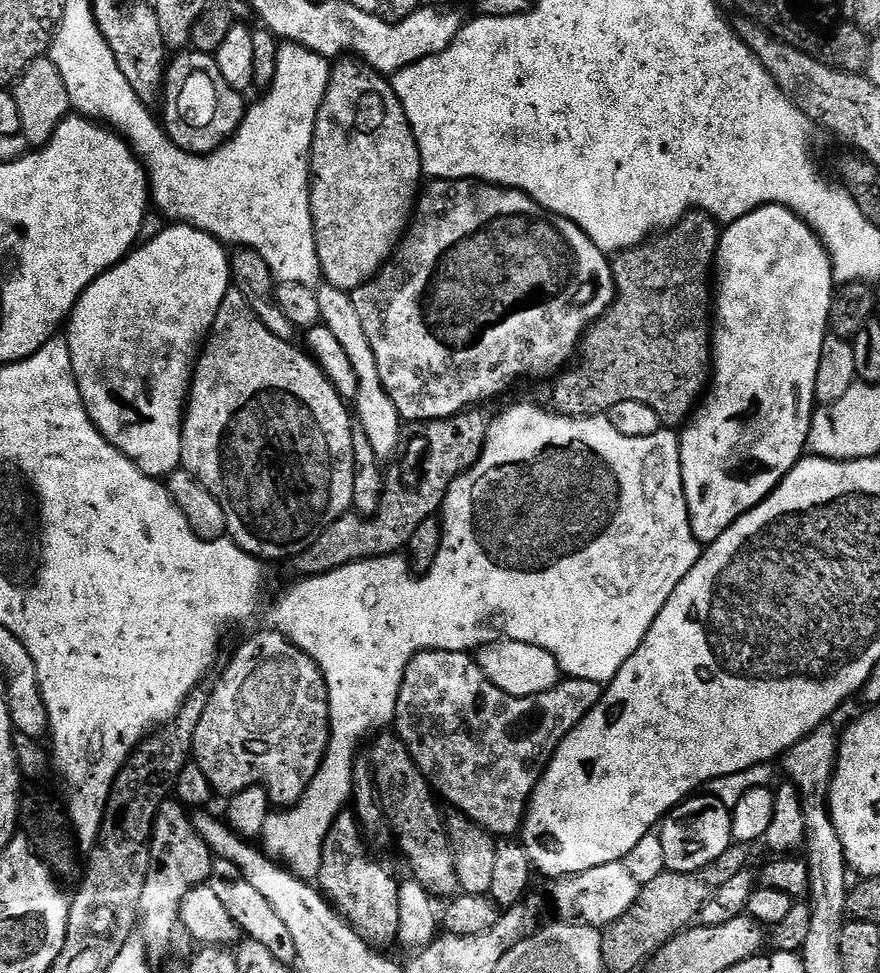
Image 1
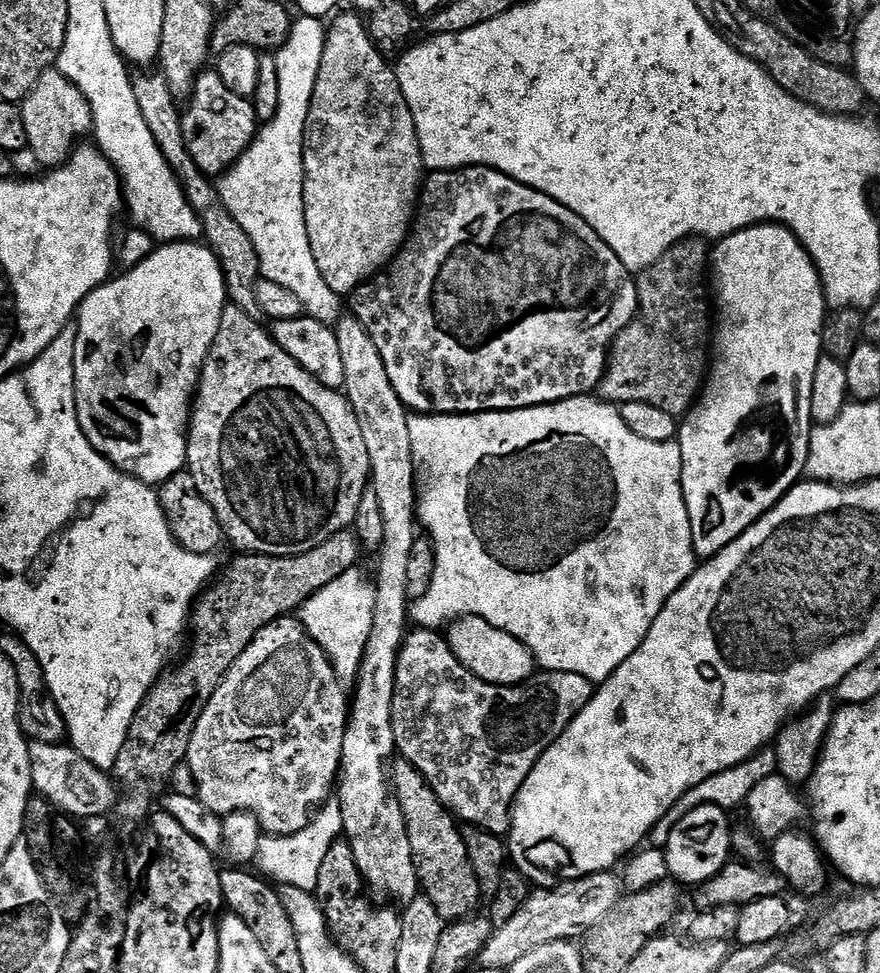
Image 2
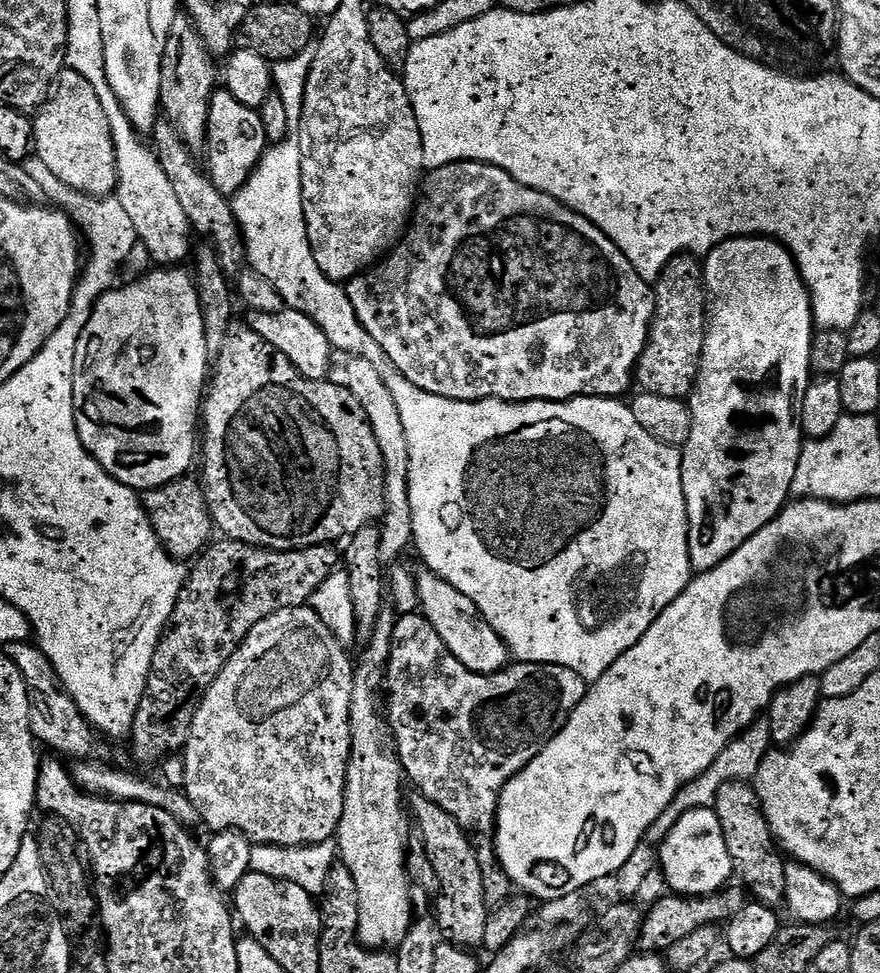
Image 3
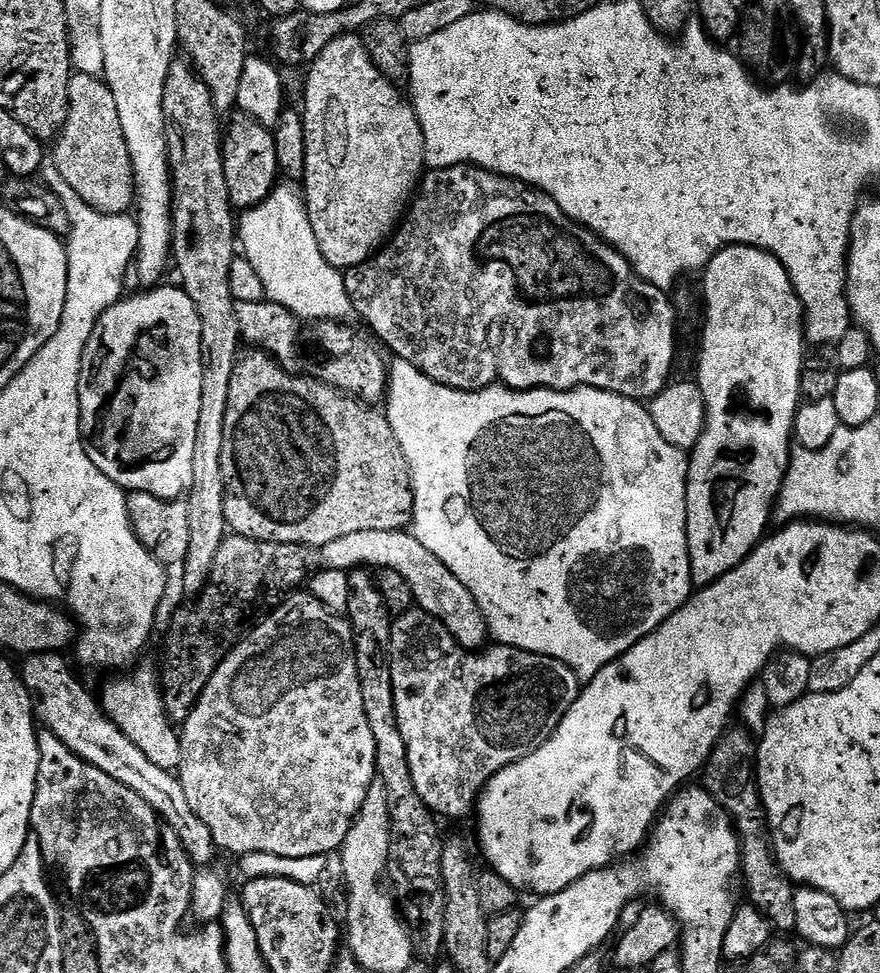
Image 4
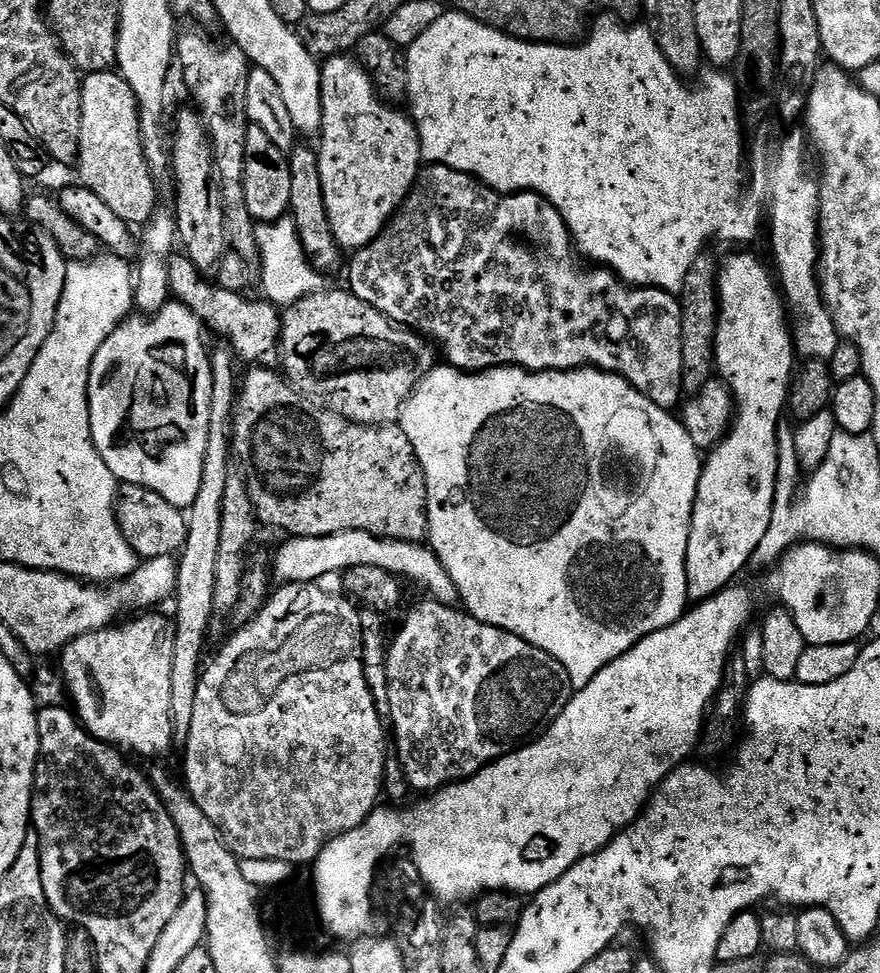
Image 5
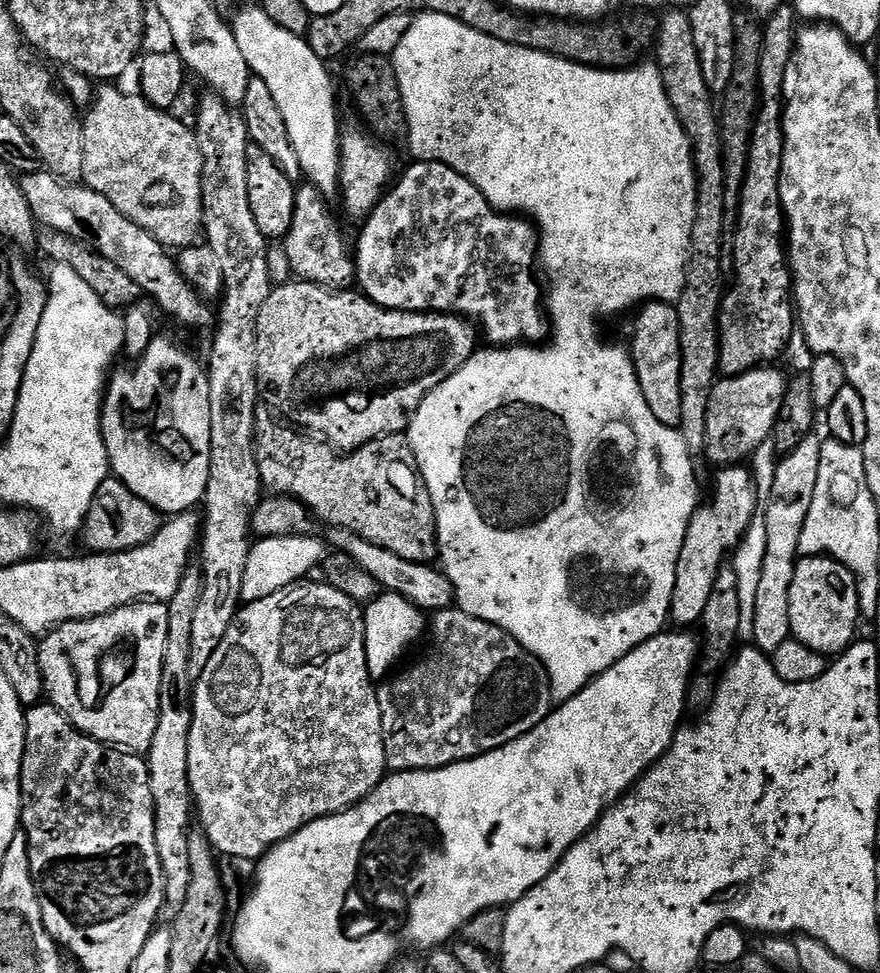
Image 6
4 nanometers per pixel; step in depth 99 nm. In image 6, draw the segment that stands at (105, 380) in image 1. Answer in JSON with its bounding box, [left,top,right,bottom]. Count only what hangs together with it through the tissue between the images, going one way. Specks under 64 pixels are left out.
[102,339,212,514]

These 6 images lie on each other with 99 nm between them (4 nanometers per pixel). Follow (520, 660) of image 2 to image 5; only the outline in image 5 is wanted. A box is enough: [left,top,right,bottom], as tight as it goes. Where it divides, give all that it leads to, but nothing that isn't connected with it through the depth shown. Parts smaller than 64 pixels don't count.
[270,530,461,606]

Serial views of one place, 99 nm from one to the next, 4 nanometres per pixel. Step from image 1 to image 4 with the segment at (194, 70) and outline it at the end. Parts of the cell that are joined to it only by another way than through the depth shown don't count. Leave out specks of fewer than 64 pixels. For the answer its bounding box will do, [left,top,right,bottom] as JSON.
[222,111,282,210]

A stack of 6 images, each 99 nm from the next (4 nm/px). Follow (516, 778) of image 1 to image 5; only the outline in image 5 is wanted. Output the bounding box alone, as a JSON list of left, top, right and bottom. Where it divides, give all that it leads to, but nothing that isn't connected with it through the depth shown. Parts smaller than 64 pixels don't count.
[386,598,570,794]

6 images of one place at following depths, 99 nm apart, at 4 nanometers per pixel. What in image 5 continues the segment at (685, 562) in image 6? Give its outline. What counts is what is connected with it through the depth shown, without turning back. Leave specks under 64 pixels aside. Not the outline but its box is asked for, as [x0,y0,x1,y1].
[686,256,794,602]

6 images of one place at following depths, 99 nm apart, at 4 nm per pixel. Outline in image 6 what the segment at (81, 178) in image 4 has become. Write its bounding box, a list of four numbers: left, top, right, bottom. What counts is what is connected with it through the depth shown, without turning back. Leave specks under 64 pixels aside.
[83,86,207,250]

